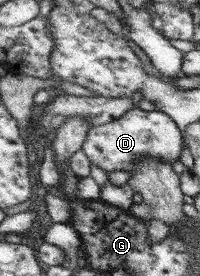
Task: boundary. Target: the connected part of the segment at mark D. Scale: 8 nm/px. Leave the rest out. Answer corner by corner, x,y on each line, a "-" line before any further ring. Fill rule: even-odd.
133,108
119,120
93,126
82,150
86,152
92,164
107,174
112,171
127,171
133,175
138,161
144,161
144,157
173,164
182,155
184,141
182,131
178,129
177,122
169,114
162,110
144,111

